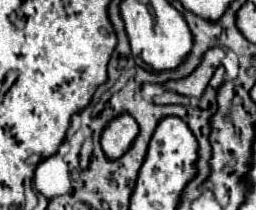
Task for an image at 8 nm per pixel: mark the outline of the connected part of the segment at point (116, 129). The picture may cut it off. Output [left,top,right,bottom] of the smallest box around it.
[101,114,137,160]

